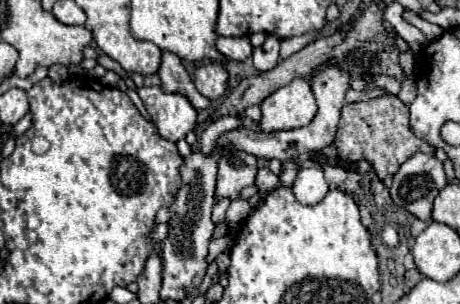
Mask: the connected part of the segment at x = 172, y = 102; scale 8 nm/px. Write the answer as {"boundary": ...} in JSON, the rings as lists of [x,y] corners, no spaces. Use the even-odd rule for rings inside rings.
{"boundary":[[[160,86],[138,90],[162,138],[178,142],[196,126],[196,110],[184,94],[166,94]]]}

